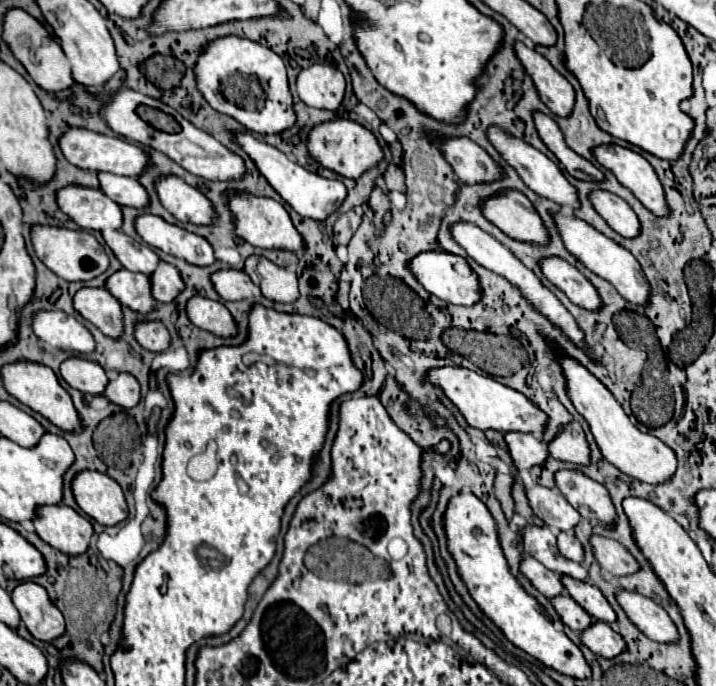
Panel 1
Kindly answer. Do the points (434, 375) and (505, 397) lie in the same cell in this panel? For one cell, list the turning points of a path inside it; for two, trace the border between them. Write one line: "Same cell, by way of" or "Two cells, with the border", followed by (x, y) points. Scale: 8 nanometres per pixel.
Same cell, by way of (470, 384)

